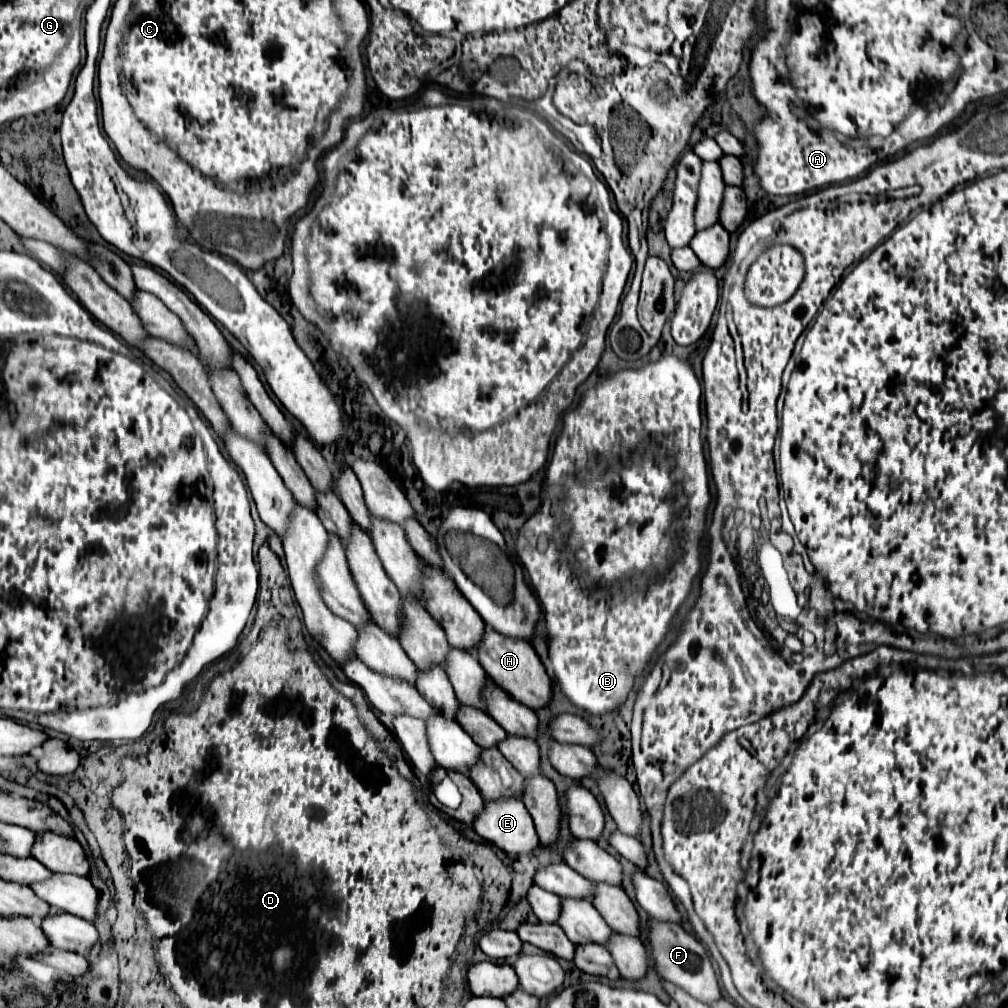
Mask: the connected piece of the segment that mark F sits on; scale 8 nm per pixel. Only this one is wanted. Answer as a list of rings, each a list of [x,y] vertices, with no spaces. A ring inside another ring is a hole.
[[[652,918],[652,924],[650,924],[650,936],[648,938],[650,938],[650,944],[652,944],[654,966],[664,980],[680,986],[684,992],[688,992],[696,1000],[702,1000],[704,1004],[714,1004],[714,1002],[724,998],[722,992],[720,992],[718,978],[716,978],[716,972],[712,968],[712,962],[710,962],[706,948],[700,940],[696,940],[692,934],[684,932],[682,926],[658,922],[654,918]]]

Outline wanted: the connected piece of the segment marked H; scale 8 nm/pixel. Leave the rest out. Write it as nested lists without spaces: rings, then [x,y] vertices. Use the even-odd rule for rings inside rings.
[[[486,632],[484,640],[476,648],[476,656],[478,656],[480,664],[484,666],[486,674],[500,688],[504,688],[504,692],[508,692],[508,696],[512,696],[512,700],[524,704],[530,710],[540,710],[540,708],[550,706],[550,702],[552,702],[552,680],[546,674],[546,668],[540,662],[538,654],[534,652],[534,648],[528,642],[512,640],[512,638],[500,636],[498,632]]]

